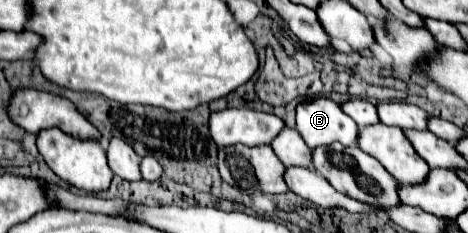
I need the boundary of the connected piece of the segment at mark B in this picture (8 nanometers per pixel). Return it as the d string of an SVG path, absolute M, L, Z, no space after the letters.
M313 98L297 106L297 130L311 150L341 142L353 146L359 136L357 124L331 98Z

